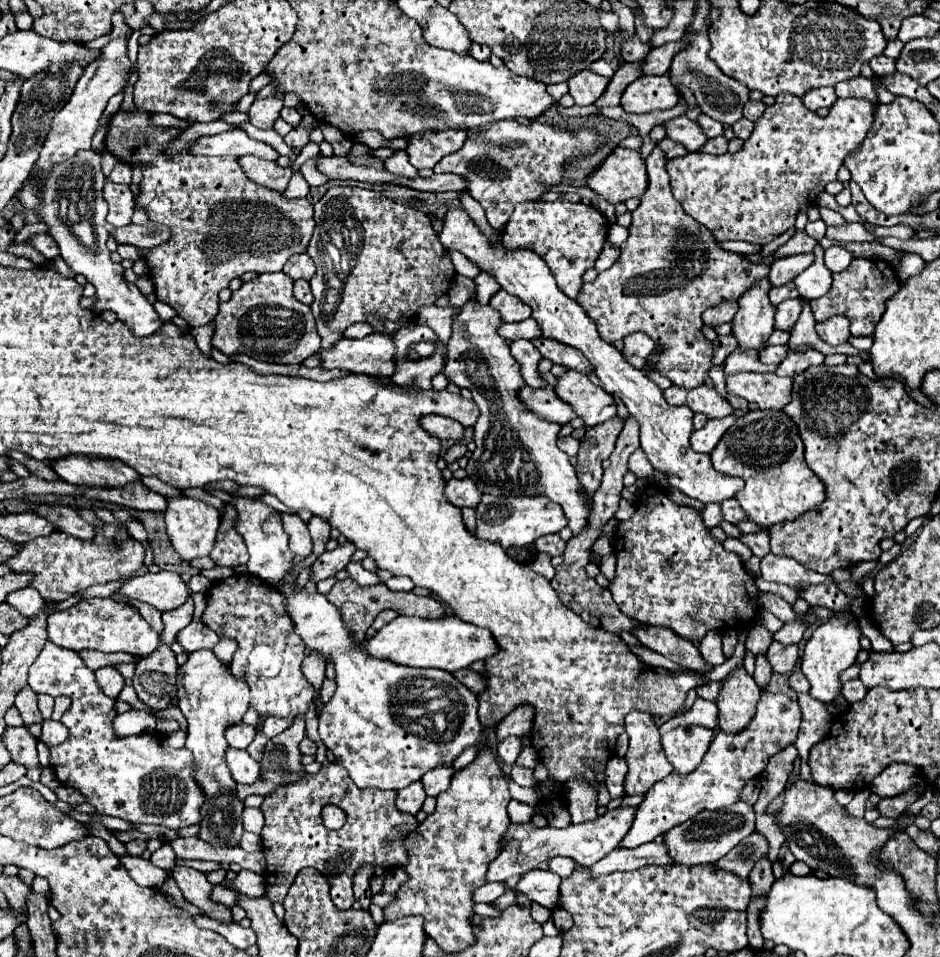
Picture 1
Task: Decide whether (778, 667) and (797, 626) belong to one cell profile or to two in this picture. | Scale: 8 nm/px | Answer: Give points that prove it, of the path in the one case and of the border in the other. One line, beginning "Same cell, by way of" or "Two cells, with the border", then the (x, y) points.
Two cells, with the border (774, 640), (778, 641), (781, 645), (784, 646), (791, 646), (797, 644)

